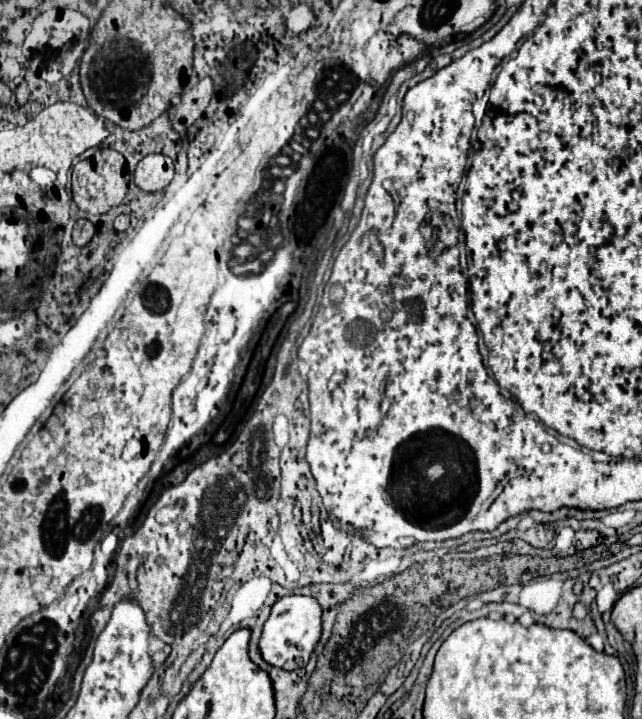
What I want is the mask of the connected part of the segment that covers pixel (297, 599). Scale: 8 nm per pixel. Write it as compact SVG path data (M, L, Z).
M286 595L286 597L278 599L272 607L268 621L264 623L262 637L258 641L262 659L266 663L270 663L274 667L282 667L282 669L304 667L310 659L310 653L312 653L316 641L320 639L320 631L322 631L320 615L322 615L322 609L312 597Z

